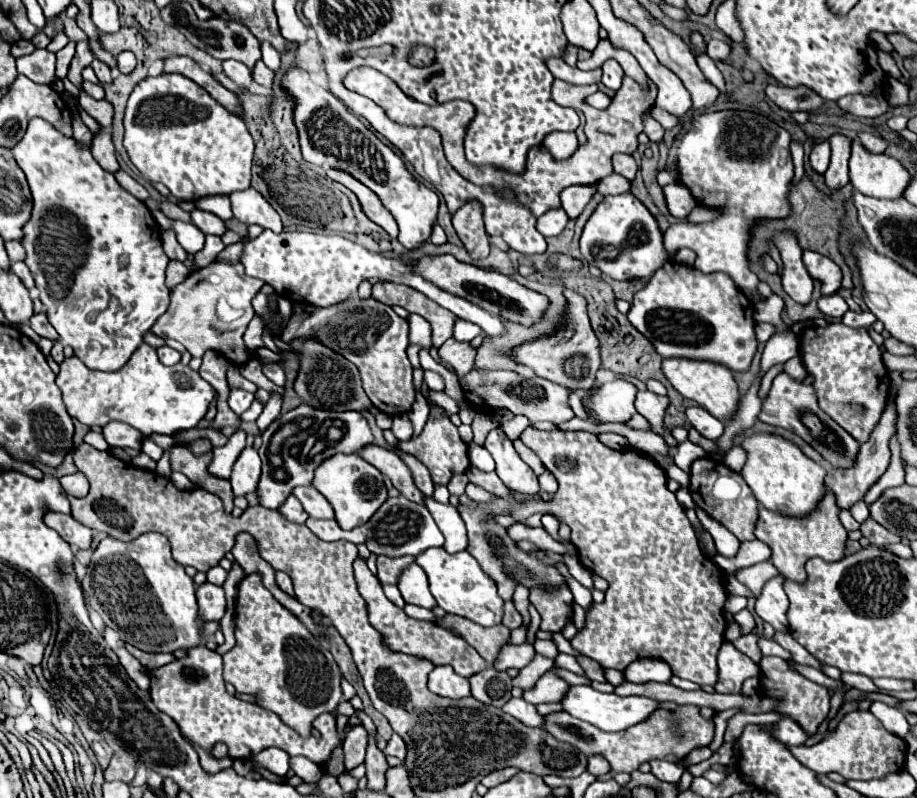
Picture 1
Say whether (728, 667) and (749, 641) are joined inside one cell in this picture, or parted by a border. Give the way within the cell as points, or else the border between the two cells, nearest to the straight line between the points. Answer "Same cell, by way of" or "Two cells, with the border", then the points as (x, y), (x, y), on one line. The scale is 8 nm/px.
Two cells, with the border (732, 642), (735, 648), (749, 656), (756, 664), (759, 664)

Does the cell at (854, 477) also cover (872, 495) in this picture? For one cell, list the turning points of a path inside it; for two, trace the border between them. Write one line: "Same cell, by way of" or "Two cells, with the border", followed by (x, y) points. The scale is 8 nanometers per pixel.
Two cells, with the border (864, 499), (869, 488), (888, 470), (892, 456), (890, 441), (896, 435)

